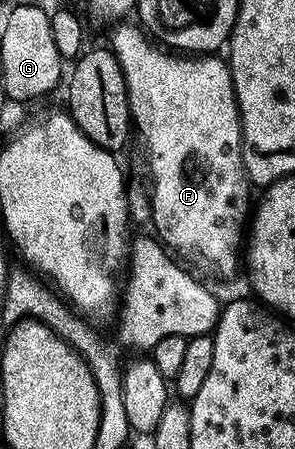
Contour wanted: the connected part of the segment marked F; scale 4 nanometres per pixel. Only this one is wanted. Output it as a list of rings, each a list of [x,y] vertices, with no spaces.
[[[123,25],[114,27],[116,30],[111,34],[109,49],[121,64],[133,126],[138,137],[139,134],[143,137],[143,146],[147,149],[154,233],[168,251],[184,254],[189,261],[196,262],[201,269],[219,278],[231,278],[235,269],[241,266],[241,247],[249,222],[247,197],[253,191],[243,166],[243,129],[239,123],[239,105],[231,68],[219,56],[180,56],[168,52],[156,45],[139,26],[140,31],[135,26]]]

